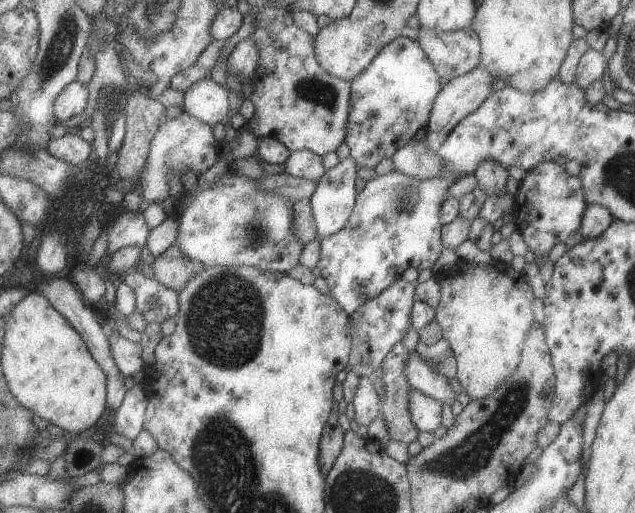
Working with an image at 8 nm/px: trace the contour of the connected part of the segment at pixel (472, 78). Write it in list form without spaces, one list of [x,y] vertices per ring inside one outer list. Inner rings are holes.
[[[481,65],[465,75],[460,75],[459,77],[445,81],[445,85],[442,86],[437,97],[434,99],[426,125],[424,141],[430,150],[435,152],[451,129],[466,115],[469,115],[469,113],[477,109],[477,106],[492,92],[492,81],[493,78]]]

